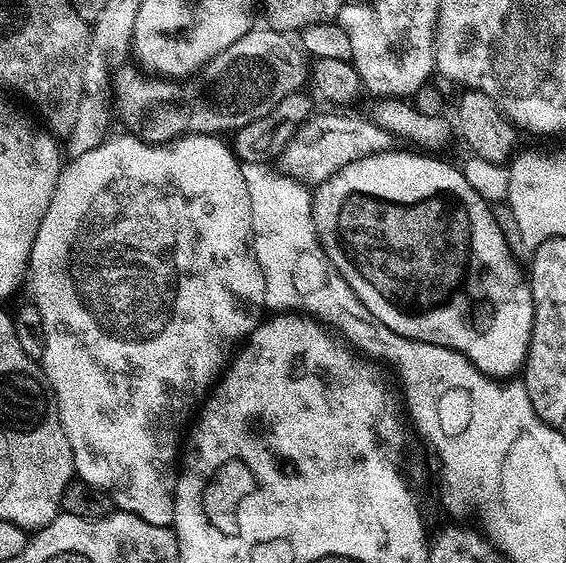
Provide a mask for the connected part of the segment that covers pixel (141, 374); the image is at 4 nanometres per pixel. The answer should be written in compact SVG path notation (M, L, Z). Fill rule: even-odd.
M194 133L195 135L182 134L172 142L163 143L160 146L145 143L136 134L121 135L118 139L106 138L93 149L87 149L81 156L69 159L62 166L61 176L57 182L55 193L51 197L51 205L39 225L39 233L35 237L35 245L31 249L29 266L27 268L27 283L33 286L32 302L36 303L39 313L43 313L43 333L45 334L45 352L40 359L40 364L45 368L45 376L49 382L49 388L53 391L53 397L57 400L57 412L61 418L63 429L67 433L67 441L71 441L73 450L73 469L76 478L85 483L95 485L99 489L108 491L114 504L122 511L130 511L139 516L143 521L151 521L151 525L168 527L173 522L173 496L177 490L177 476L179 474L179 448L183 443L183 432L190 422L191 416L198 410L199 404L206 398L207 392L221 378L227 364L232 360L239 344L248 339L249 334L257 328L266 314L265 305L265 278L261 272L259 261L253 255L253 214L251 213L251 201L247 197L247 181L243 181L243 166L239 162L235 151L228 142L224 143L216 134Z

